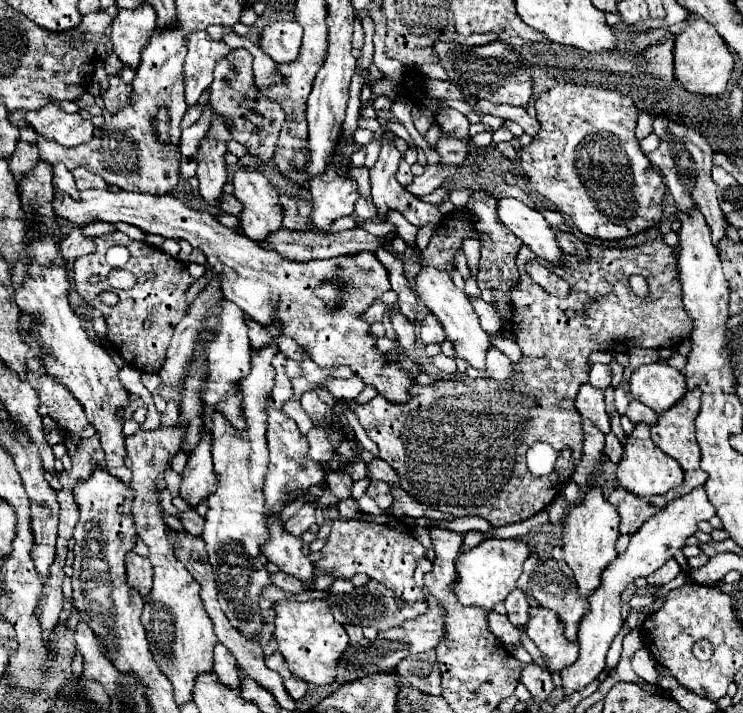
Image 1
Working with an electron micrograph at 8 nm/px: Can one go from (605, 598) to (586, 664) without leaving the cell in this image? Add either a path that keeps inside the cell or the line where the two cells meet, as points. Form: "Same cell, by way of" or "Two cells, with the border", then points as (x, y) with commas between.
Same cell, by way of (600, 601), (586, 661)

